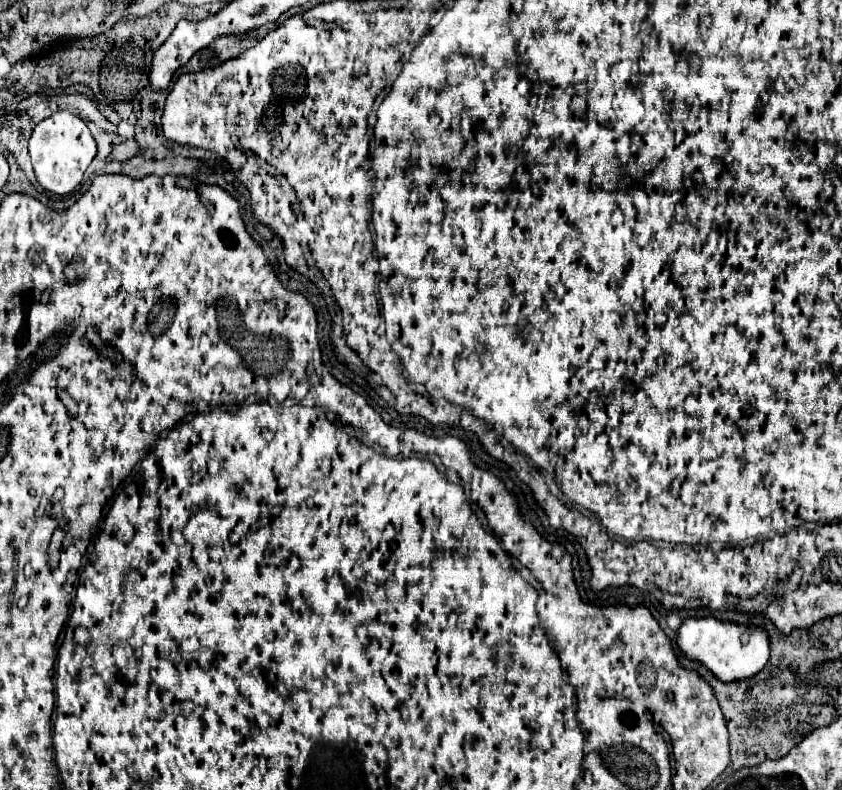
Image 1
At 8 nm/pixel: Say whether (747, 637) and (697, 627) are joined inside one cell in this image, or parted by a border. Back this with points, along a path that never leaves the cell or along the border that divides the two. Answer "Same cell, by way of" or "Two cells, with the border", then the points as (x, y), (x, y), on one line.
Same cell, by way of (746, 634)

